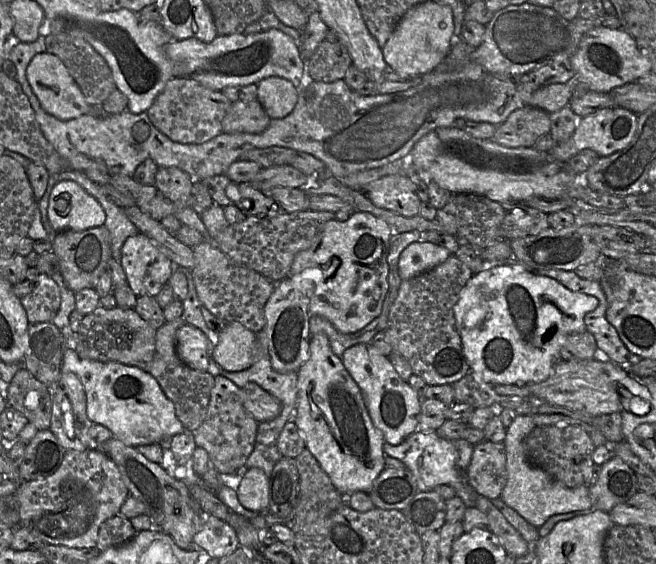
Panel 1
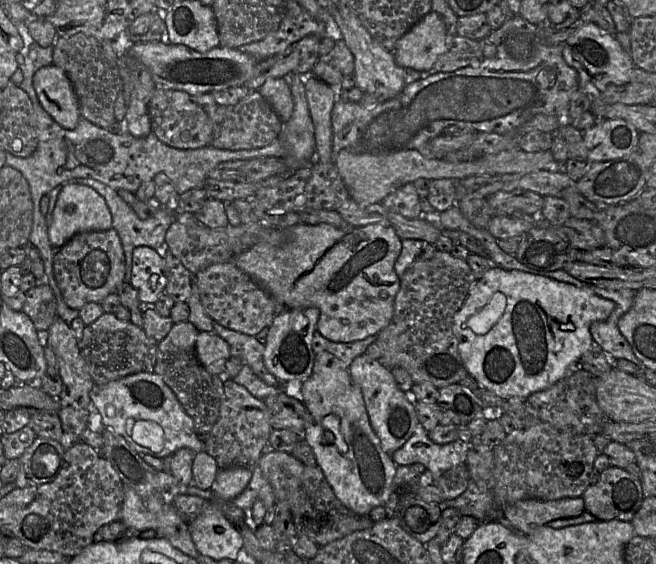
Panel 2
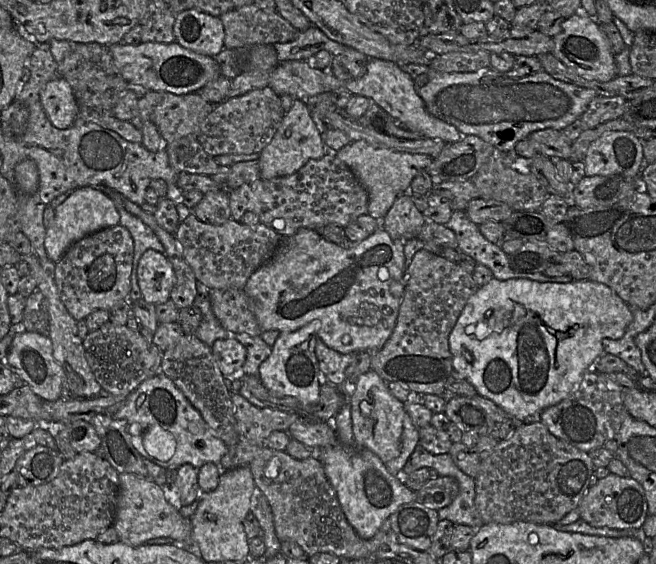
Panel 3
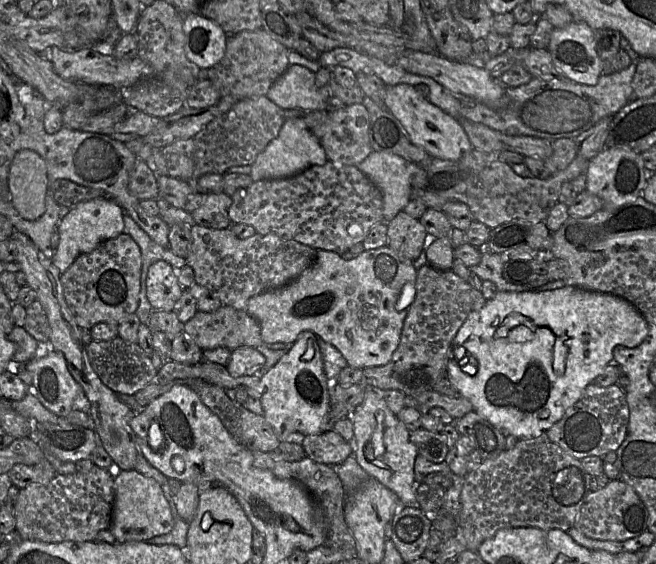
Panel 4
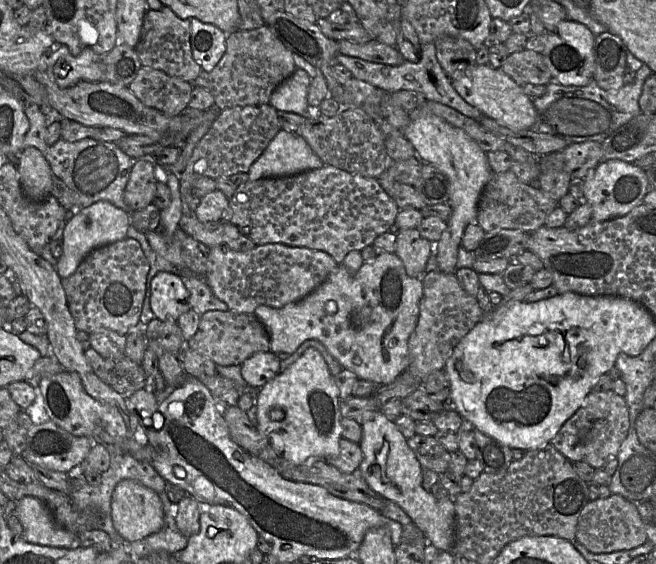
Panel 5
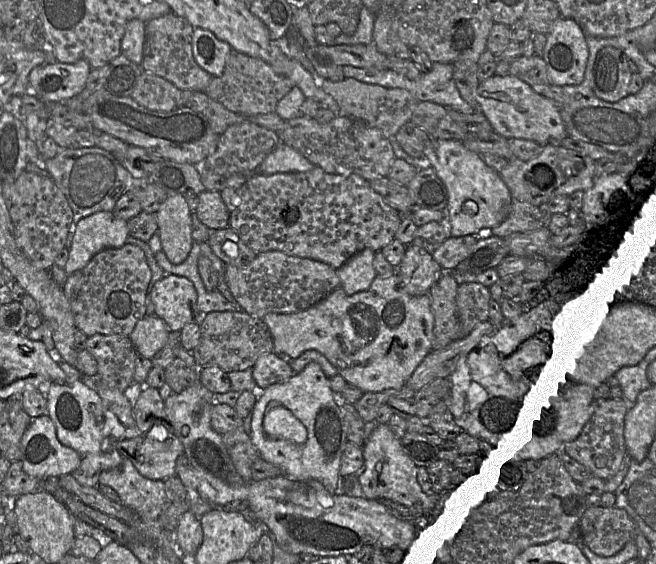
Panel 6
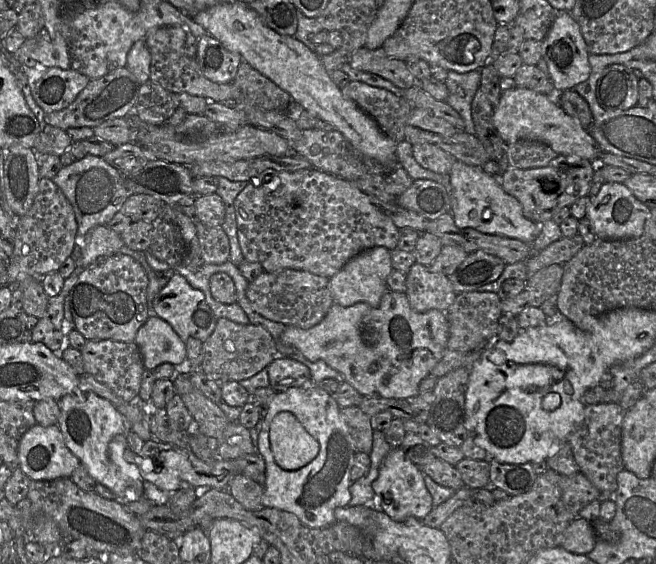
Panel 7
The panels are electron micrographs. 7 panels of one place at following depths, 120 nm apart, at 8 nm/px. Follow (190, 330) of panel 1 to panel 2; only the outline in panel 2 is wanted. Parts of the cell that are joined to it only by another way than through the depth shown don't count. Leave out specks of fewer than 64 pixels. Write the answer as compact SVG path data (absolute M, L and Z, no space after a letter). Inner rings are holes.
M199 331L195 351L199 362L214 375L225 371L226 362L232 356L228 343L213 332Z

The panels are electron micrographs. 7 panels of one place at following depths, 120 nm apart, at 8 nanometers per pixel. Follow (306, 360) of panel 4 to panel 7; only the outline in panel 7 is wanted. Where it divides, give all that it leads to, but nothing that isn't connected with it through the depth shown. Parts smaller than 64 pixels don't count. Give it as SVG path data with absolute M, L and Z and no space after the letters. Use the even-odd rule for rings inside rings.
M317 385L291 387L285 391L276 392L270 403L262 409L262 429L258 435L256 452L264 459L266 465L263 506L291 513L304 526L320 529L335 523L337 508L350 505L350 472L357 450L349 427L342 417L341 408L330 393ZM281 411L293 413L320 446L316 458L298 470L282 469L276 463L271 449L270 423Z

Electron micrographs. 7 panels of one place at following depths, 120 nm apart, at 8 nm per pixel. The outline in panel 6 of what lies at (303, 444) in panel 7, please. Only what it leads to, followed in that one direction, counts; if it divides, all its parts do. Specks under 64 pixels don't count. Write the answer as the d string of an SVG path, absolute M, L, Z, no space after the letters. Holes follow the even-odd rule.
M285 407L271 409L265 416L265 433L275 439L304 444L308 434L306 427Z

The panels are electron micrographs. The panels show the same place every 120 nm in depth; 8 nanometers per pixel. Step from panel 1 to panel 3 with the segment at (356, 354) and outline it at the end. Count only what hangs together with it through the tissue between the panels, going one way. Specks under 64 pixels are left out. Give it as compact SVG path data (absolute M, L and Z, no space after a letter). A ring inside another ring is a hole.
M375 371L360 375L350 384L351 418L356 449L367 449L376 454L390 473L401 475L410 455L419 444L419 428L405 410L405 404L390 392L387 382Z

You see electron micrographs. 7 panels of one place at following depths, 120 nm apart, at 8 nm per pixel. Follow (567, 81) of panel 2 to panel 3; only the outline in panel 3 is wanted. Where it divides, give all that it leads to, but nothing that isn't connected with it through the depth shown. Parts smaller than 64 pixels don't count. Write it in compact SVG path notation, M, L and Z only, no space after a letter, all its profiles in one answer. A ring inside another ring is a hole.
M515 56L515 64L507 72L499 72L490 66L470 73L444 73L428 69L427 75L428 83L417 87L417 93L423 100L426 110L439 120L456 127L463 136L476 136L491 144L499 153L502 162L515 170L524 170L529 162L515 153L514 148L519 141L536 131L563 131L584 114L590 102L597 96L591 89L553 78L544 71L537 56Z

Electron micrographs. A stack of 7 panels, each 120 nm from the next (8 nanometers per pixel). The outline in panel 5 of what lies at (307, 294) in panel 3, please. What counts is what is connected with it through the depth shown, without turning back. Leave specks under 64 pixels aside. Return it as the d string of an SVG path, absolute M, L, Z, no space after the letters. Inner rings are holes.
M382 253L373 261L365 262L355 274L338 264L327 279L304 299L281 308L260 305L254 316L266 327L273 353L290 355L306 342L318 340L342 368L355 373L358 379L384 385L394 382L409 367L408 341L418 323L422 297L422 280L409 276L395 253Z

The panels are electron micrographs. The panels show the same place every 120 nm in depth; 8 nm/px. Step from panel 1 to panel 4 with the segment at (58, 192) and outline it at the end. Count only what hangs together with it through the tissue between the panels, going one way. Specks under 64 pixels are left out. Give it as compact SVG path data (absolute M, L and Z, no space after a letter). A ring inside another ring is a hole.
M96 198L70 208L58 227L59 244L51 261L60 273L65 272L84 253L94 250L101 242L116 238L123 232L123 209L111 198Z

